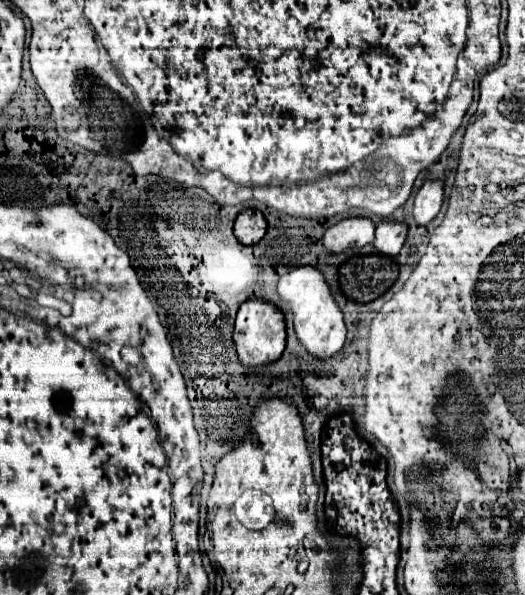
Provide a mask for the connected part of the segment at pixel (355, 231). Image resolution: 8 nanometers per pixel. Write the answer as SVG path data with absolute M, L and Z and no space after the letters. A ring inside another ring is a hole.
M349 217L327 229L323 237L323 245L333 251L341 253L347 249L361 249L375 239L375 223L367 217Z

